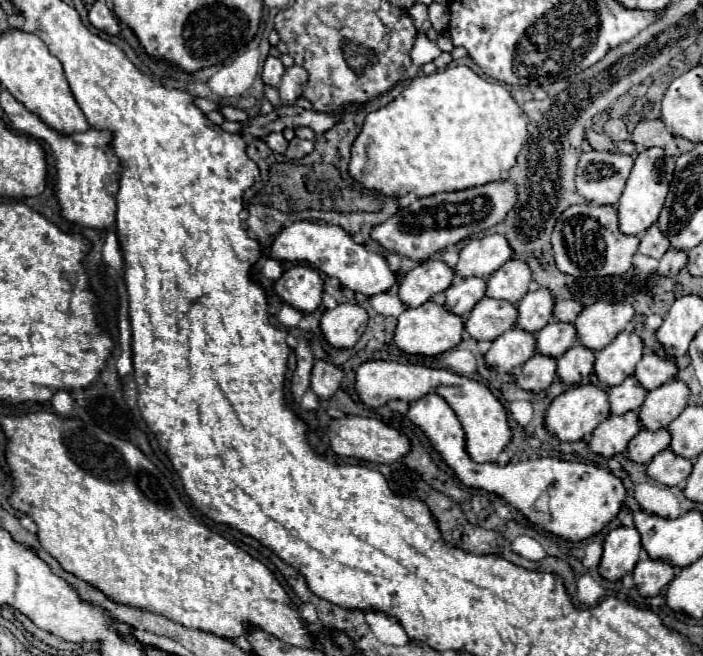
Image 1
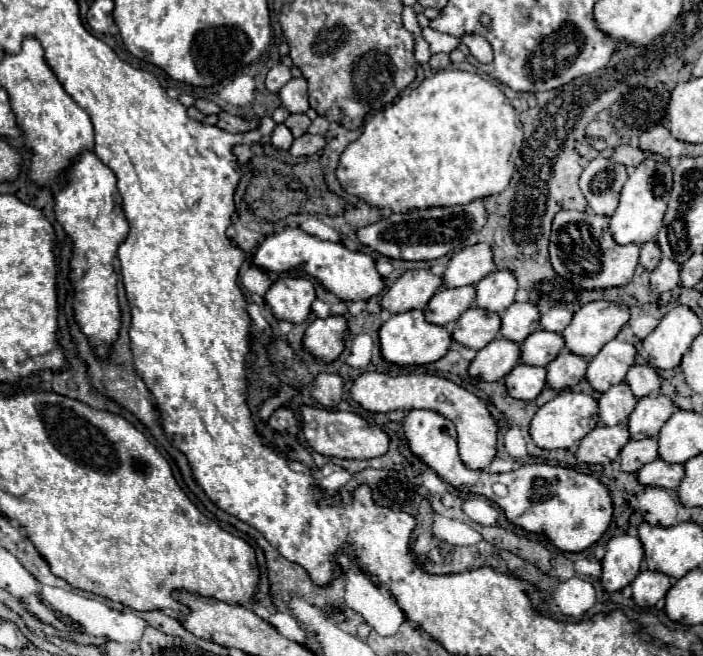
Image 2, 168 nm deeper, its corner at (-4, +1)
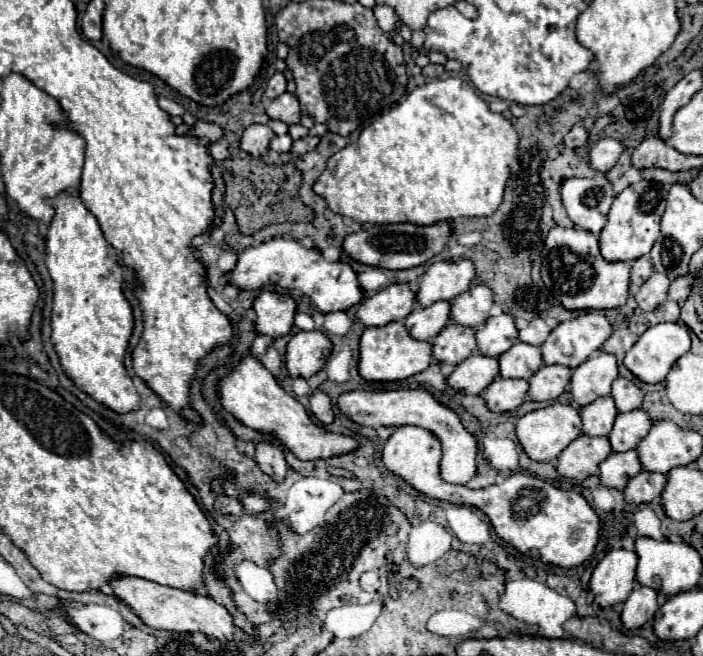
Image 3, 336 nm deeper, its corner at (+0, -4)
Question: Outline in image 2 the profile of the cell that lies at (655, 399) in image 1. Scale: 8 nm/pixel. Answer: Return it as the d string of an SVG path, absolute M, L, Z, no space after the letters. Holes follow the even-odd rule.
M653 394L653 396L641 398L627 420L631 438L641 440L641 438L657 436L661 426L671 418L673 410L675 410L675 404L665 394Z

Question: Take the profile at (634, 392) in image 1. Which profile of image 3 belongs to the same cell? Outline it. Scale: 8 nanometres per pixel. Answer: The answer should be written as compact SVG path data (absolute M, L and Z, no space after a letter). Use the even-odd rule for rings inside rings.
M609 395L599 397L591 405L581 409L581 421L583 421L581 431L583 435L589 437L605 437L609 435L615 417L617 417L617 409L613 399Z

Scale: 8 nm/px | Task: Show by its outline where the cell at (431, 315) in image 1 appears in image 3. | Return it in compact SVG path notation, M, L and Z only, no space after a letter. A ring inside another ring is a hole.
M389 323L385 327L369 327L359 341L357 371L365 381L401 381L415 373L421 373L431 365L431 345L427 341L413 339L403 323Z

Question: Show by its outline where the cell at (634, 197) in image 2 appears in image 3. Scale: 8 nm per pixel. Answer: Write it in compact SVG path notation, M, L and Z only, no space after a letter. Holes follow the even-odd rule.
M639 181L625 187L613 201L607 215L607 225L599 235L599 251L605 261L635 261L643 255L649 255L653 243L659 237L659 221L665 211L667 189L653 181Z

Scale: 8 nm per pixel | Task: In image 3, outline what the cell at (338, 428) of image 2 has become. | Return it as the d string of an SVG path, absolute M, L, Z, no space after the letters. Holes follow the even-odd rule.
M251 351L241 357L241 361L225 377L217 381L217 391L223 409L229 411L239 423L247 425L257 433L273 435L285 449L289 449L299 459L327 459L341 453L349 453L357 447L357 441L353 437L327 433L319 423L315 423L307 415L305 407L279 387L275 377Z

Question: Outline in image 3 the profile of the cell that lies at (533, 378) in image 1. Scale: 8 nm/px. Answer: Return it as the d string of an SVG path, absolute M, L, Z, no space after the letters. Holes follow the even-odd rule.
M497 377L485 389L483 399L485 399L489 411L507 413L507 411L517 409L523 403L523 399L527 395L527 389L529 389L529 383L525 379L505 379L505 377Z

